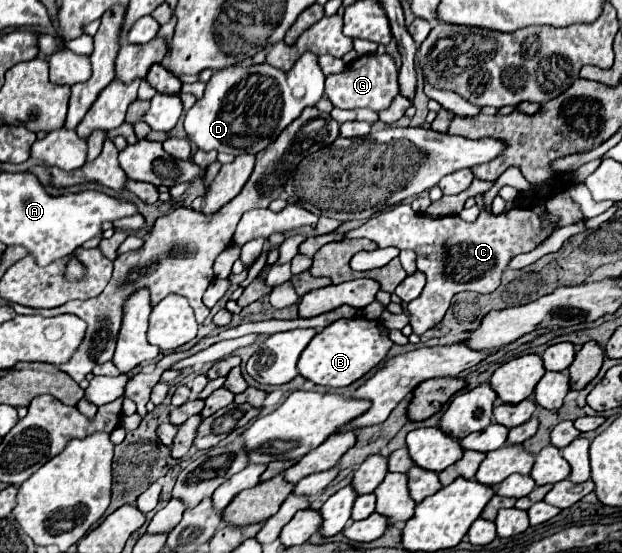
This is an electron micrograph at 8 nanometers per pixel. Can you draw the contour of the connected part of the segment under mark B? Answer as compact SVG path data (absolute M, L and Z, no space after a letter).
M364 316L340 318L330 326L326 326L324 330L320 330L310 340L310 344L304 348L300 356L298 372L306 380L312 380L314 384L322 384L328 388L342 388L362 378L374 366L378 366L388 356L388 350L392 346L394 342L388 336L388 328L380 320L368 320Z

